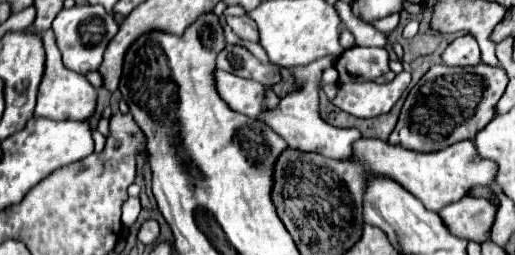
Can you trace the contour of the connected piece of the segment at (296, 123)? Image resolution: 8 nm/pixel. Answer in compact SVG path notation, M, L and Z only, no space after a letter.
M329 55L308 64L308 68L290 68L290 72L294 72L294 76L298 78L300 90L290 92L286 98L280 100L276 110L262 112L258 120L264 120L272 130L276 130L294 150L316 152L334 160L346 160L352 156L352 144L360 140L360 132L356 128L334 128L326 124L318 114L318 90L320 90L318 80L326 67L334 65L335 60L335 57Z

